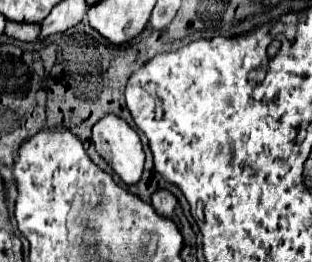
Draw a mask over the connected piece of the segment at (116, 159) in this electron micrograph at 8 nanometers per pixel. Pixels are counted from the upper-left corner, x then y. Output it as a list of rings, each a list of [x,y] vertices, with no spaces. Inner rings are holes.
[[[114,113],[104,115],[92,129],[92,143],[126,185],[142,177],[144,151],[138,133]]]

